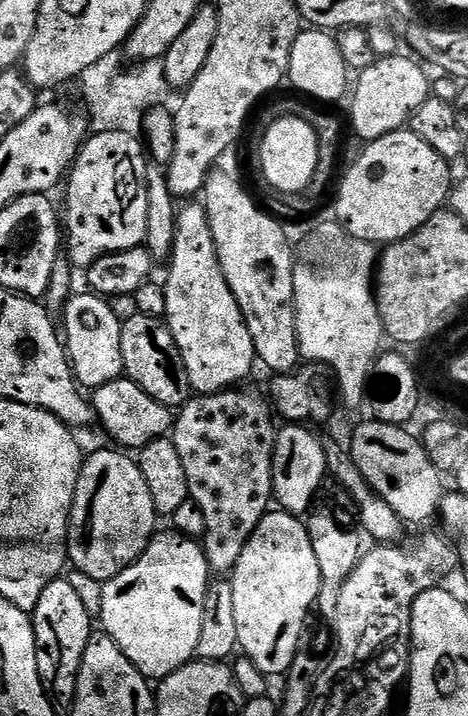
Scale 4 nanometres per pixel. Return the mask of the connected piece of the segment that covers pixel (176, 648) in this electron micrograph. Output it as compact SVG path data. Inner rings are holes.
M175 530L161 531L153 535L146 550L126 570L122 570L112 580L103 581L102 610L98 624L103 635L117 644L130 658L130 662L145 678L159 682L189 663L196 655L198 638L202 635L202 606L206 602L210 573L204 557L203 547Z

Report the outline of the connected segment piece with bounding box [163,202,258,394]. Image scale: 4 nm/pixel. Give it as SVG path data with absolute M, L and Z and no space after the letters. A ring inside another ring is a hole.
M200 202L185 204L188 205L185 208L183 205L176 213L174 246L166 264L168 284L163 285L166 294L166 323L174 334L174 342L178 342L178 354L182 354L182 362L186 362L186 374L190 378L193 393L227 392L230 388L243 385L242 382L251 374L252 367L257 367L254 342L250 342L250 330L246 330L242 310L222 274L204 205Z

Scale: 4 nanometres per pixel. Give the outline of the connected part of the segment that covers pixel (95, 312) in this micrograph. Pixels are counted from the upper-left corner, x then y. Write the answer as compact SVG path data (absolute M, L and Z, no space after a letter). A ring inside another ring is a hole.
M84 290L81 296L80 293L72 295L64 308L62 319L62 339L68 354L68 363L72 365L72 373L81 389L95 390L106 386L106 382L114 382L124 376L121 322L114 316L105 297L88 290Z

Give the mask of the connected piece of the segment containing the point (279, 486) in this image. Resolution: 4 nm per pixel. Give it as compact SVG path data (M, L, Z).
M288 422L276 433L272 463L272 494L275 503L291 516L303 517L312 508L310 507L312 499L315 498L316 491L323 486L328 476L324 453L325 441L319 440L311 432L312 430L311 427L303 424Z

